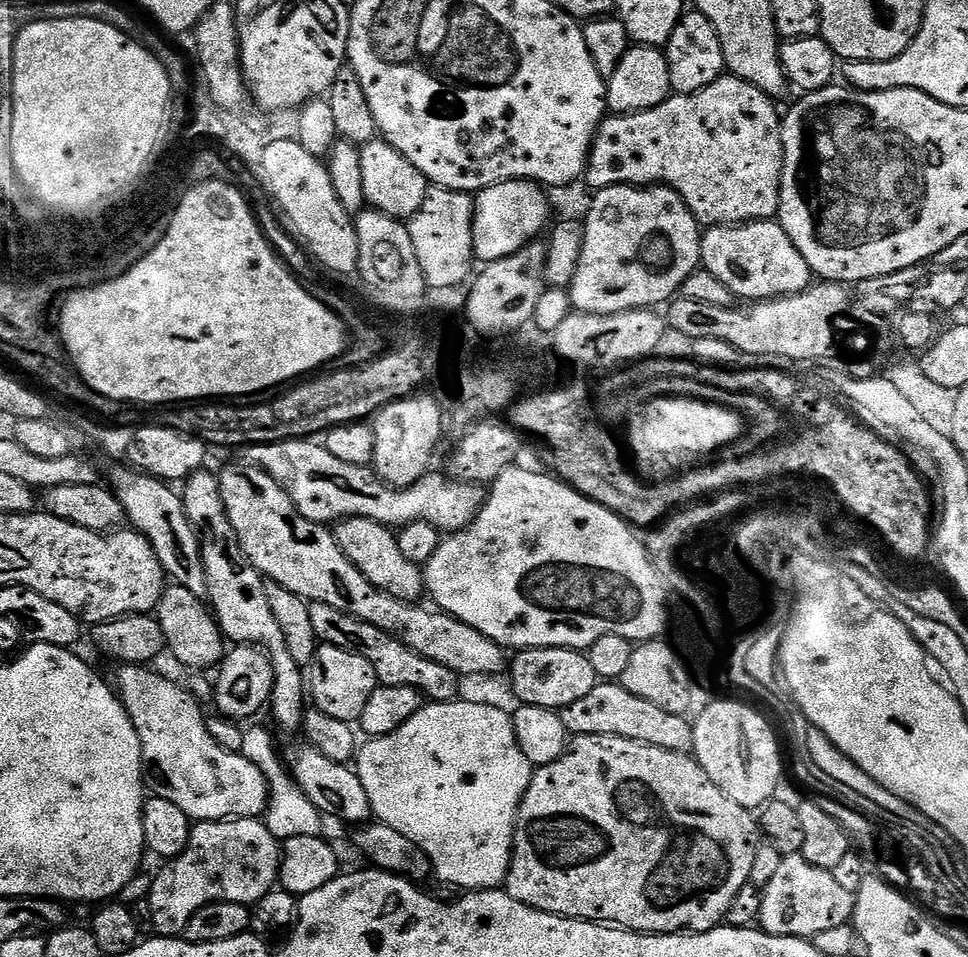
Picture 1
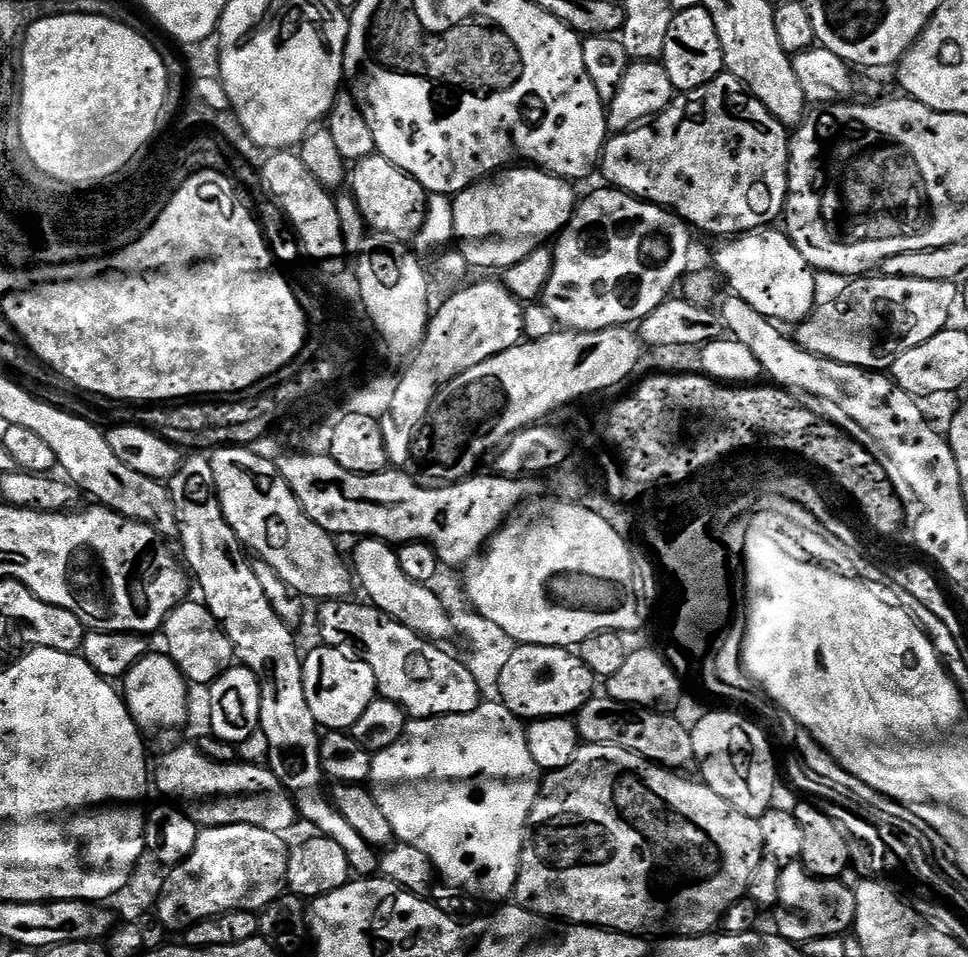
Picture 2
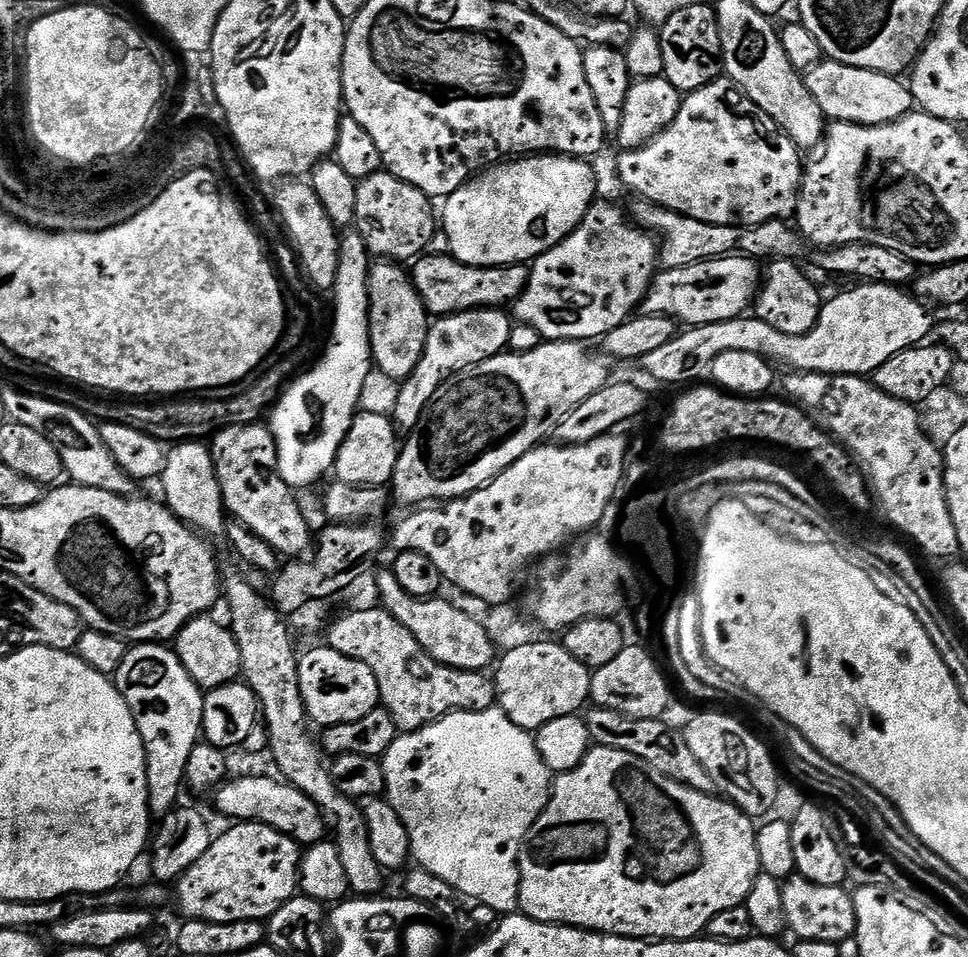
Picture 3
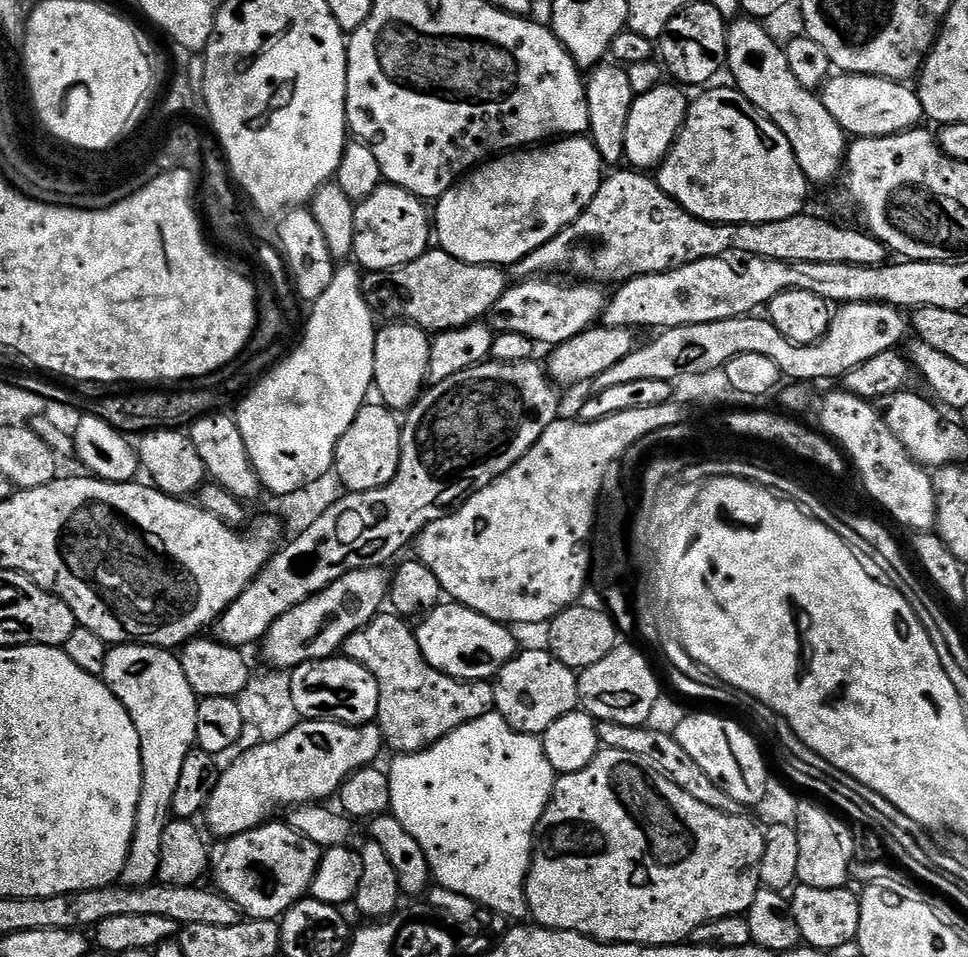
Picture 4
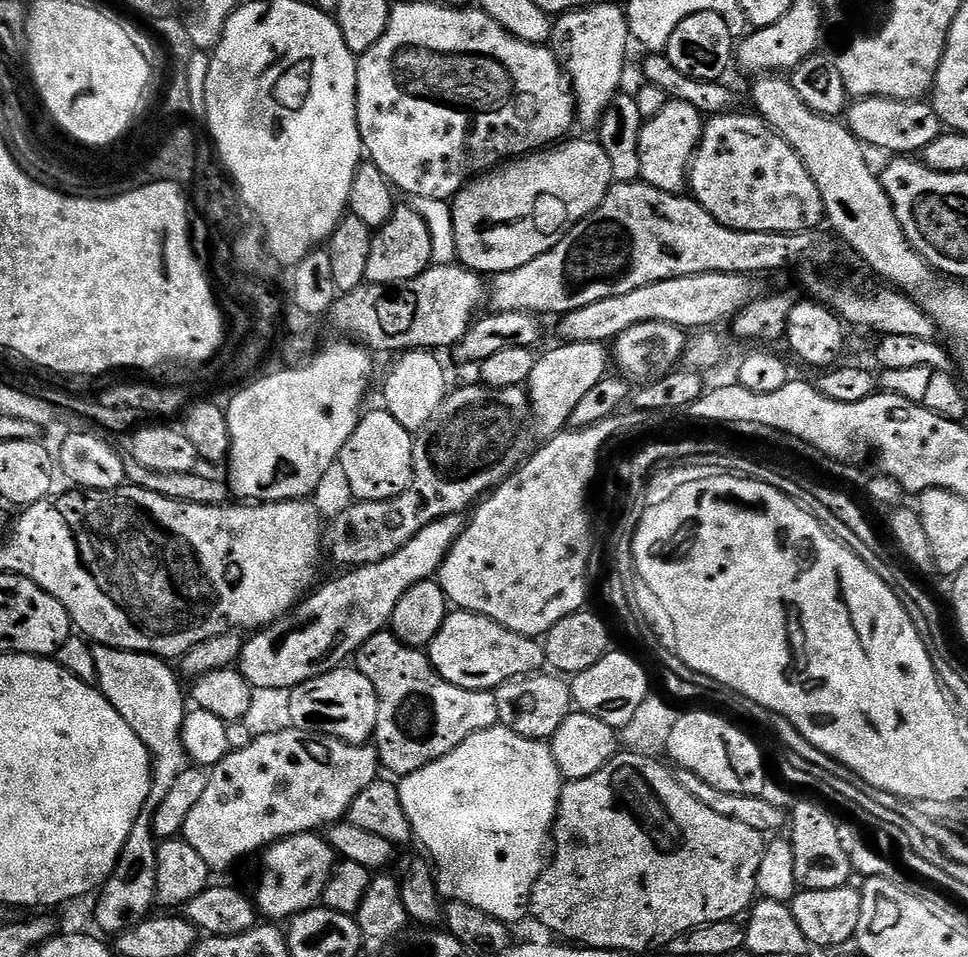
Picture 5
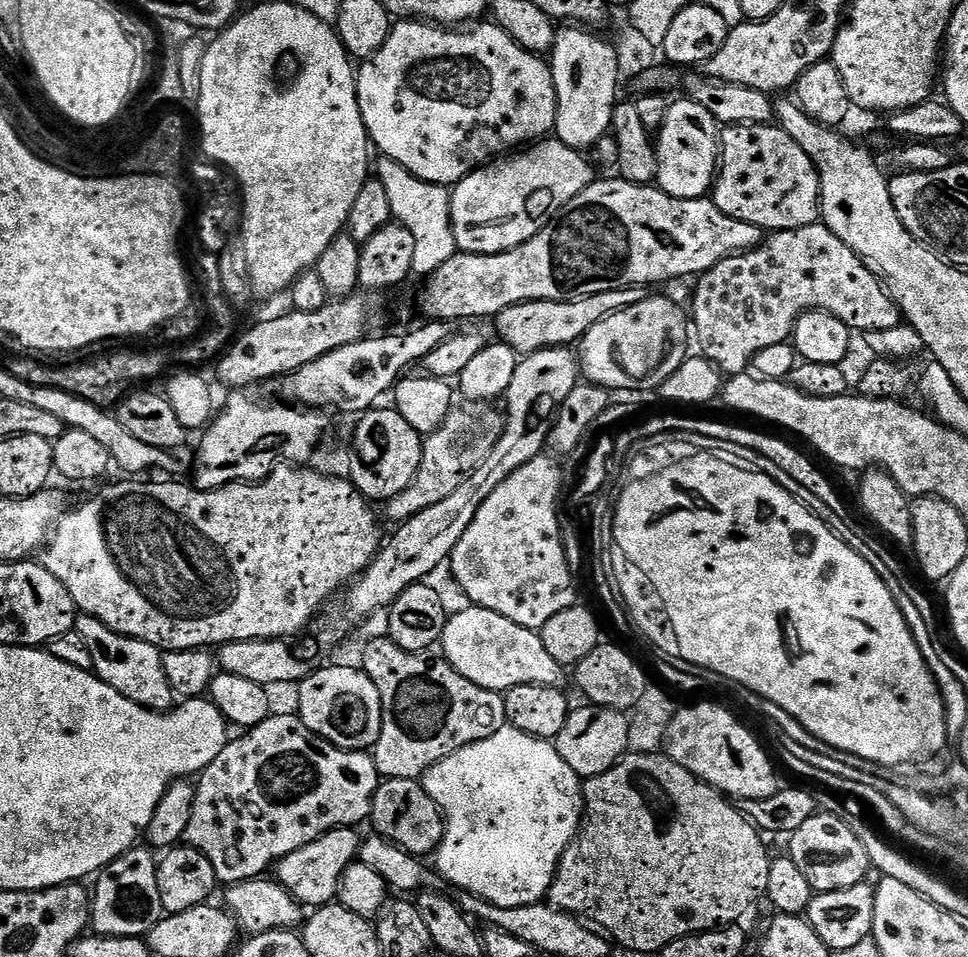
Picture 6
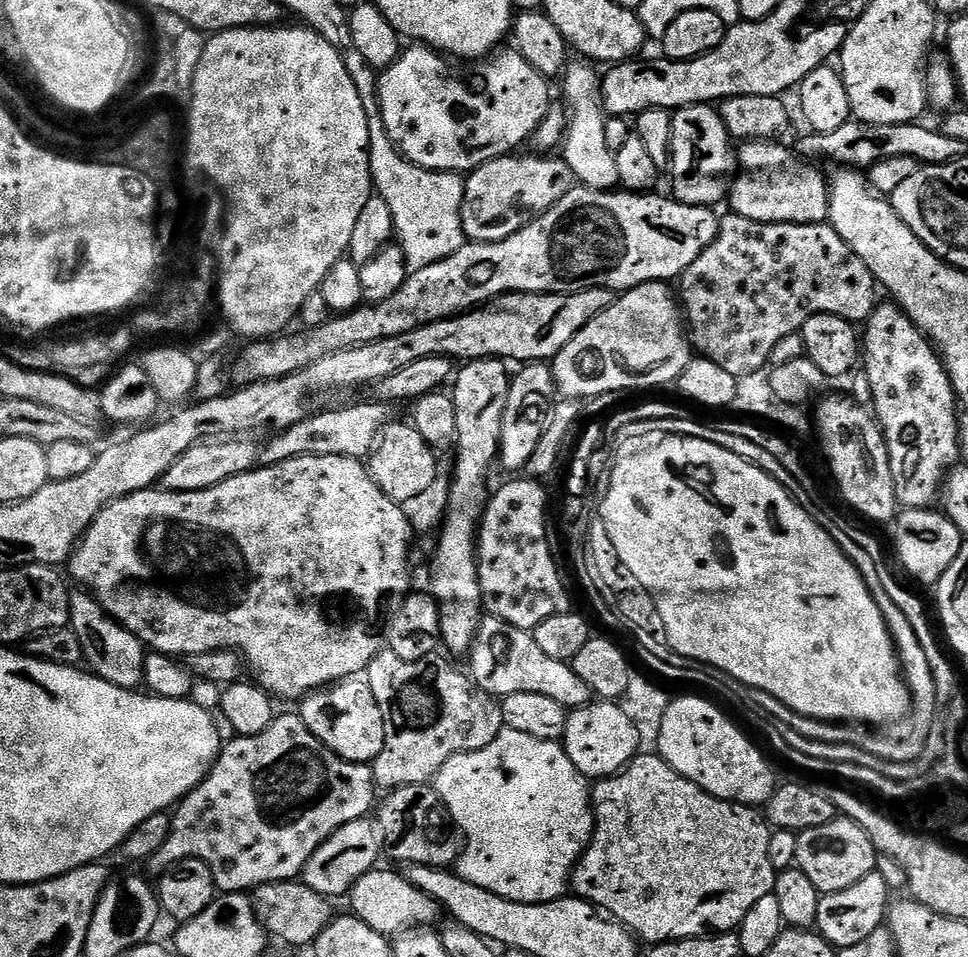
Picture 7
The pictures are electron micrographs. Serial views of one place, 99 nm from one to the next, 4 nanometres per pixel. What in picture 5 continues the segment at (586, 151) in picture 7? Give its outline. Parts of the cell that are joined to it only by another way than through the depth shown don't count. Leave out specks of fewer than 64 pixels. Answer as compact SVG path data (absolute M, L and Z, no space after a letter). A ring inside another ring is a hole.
M592 2L586 8L561 12L553 19L550 47L557 60L566 62L566 76L576 97L576 115L581 125L599 125L603 113L617 99L619 80L629 59L628 44L628 18L621 5L619 8L616 4Z

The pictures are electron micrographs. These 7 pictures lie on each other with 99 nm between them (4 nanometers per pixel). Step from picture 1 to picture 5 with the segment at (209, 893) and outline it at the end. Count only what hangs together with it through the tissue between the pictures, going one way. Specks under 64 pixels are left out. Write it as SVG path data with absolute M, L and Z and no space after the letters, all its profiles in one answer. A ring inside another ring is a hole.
M315 831L298 832L294 836L275 841L263 856L264 873L260 876L259 911L261 908L268 916L288 916L287 918L304 914L315 900L321 899L324 885L338 860L331 843L325 837L323 840Z

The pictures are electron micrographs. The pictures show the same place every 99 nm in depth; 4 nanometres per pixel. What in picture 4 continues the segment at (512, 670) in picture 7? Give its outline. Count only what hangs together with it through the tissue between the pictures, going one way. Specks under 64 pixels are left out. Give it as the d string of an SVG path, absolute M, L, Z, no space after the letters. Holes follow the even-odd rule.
M441 602L415 625L416 641L430 666L456 680L487 680L495 677L498 666L511 660L518 651L511 627L486 618L465 604Z

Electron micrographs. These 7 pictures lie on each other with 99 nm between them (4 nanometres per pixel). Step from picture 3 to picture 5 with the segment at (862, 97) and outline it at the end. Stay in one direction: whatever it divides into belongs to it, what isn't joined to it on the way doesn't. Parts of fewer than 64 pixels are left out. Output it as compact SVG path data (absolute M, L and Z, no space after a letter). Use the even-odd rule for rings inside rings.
M865 96L847 109L847 127L852 129L856 139L865 145L885 148L892 154L916 154L925 148L942 131L942 121L931 103L918 100L887 100L881 96Z

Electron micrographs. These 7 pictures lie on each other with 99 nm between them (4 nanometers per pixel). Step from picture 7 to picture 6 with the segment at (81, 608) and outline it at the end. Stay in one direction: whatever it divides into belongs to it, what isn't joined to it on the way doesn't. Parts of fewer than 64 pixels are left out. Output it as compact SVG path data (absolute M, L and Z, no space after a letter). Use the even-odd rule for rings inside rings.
M77 615L74 630L86 642L94 661L93 673L100 680L143 708L167 712L173 707L174 693L170 682L166 682L166 670L162 670L161 649L150 646L150 642L119 635L93 616Z

